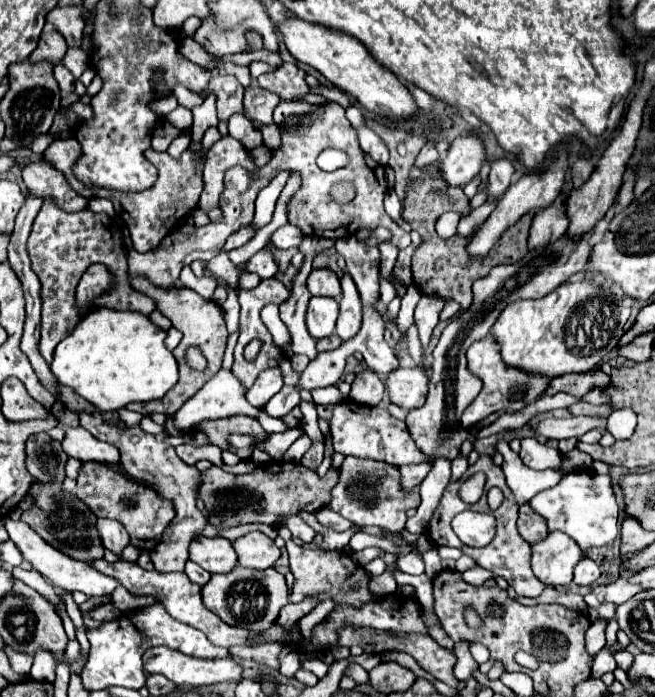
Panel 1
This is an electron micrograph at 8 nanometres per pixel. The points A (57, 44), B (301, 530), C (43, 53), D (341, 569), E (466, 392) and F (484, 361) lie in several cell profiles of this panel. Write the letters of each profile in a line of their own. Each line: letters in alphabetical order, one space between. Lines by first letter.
A C
B
D
E
F

